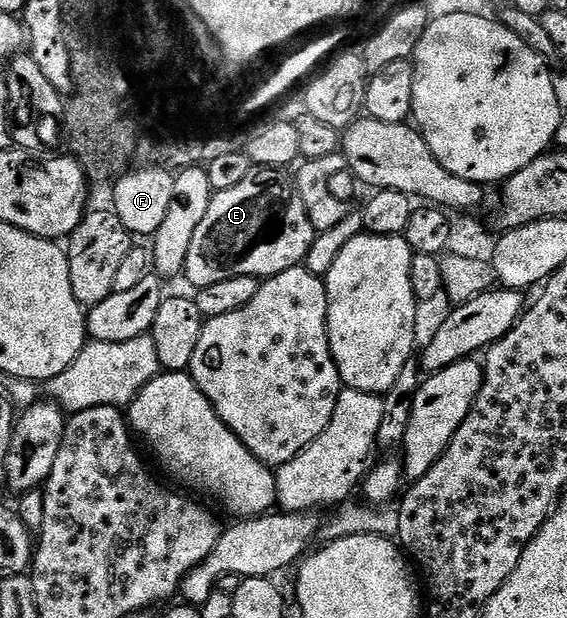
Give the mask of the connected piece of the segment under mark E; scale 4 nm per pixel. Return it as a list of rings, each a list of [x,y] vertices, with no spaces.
[[[259,167],[250,172],[244,182],[232,186],[232,190],[216,192],[210,199],[208,214],[196,226],[196,234],[192,234],[192,247],[188,250],[188,262],[184,280],[194,284],[195,289],[212,286],[212,282],[224,282],[224,278],[240,278],[256,276],[269,278],[289,268],[299,267],[313,246],[316,233],[308,218],[308,210],[304,210],[304,198],[300,198],[297,187],[277,168]]]

